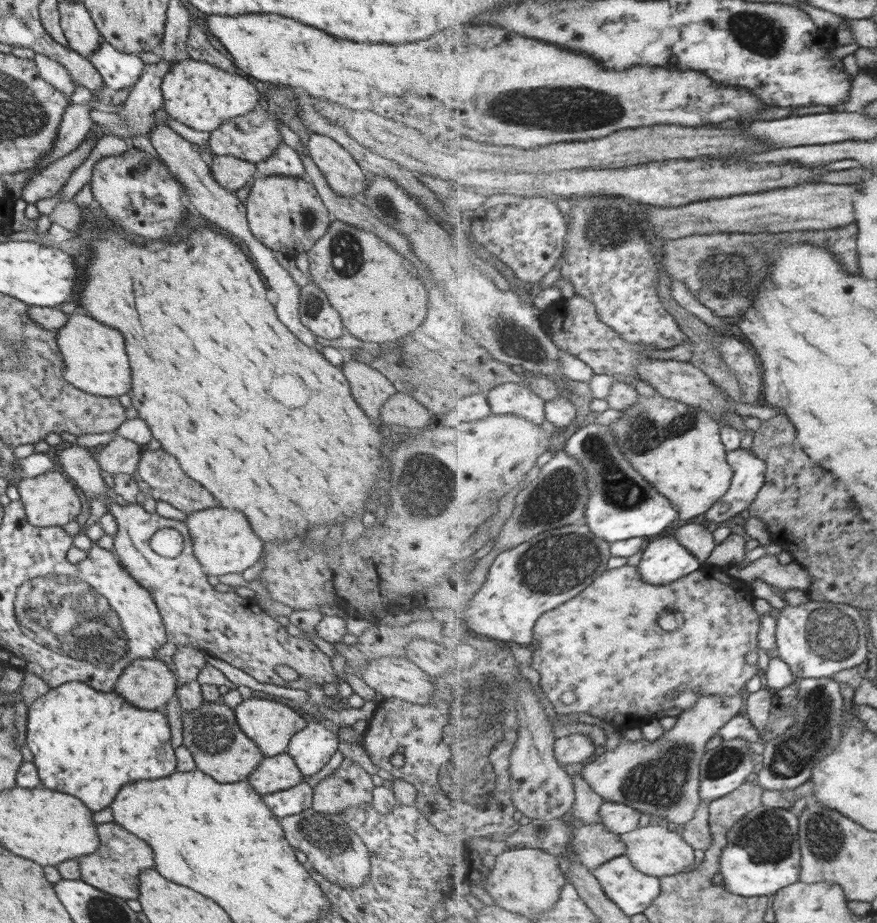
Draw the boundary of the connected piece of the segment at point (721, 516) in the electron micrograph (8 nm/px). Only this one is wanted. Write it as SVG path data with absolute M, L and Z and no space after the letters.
M751 448L728 451L728 461L735 470L732 485L725 497L705 514L706 521L724 523L739 514L746 516L765 484L768 463Z

